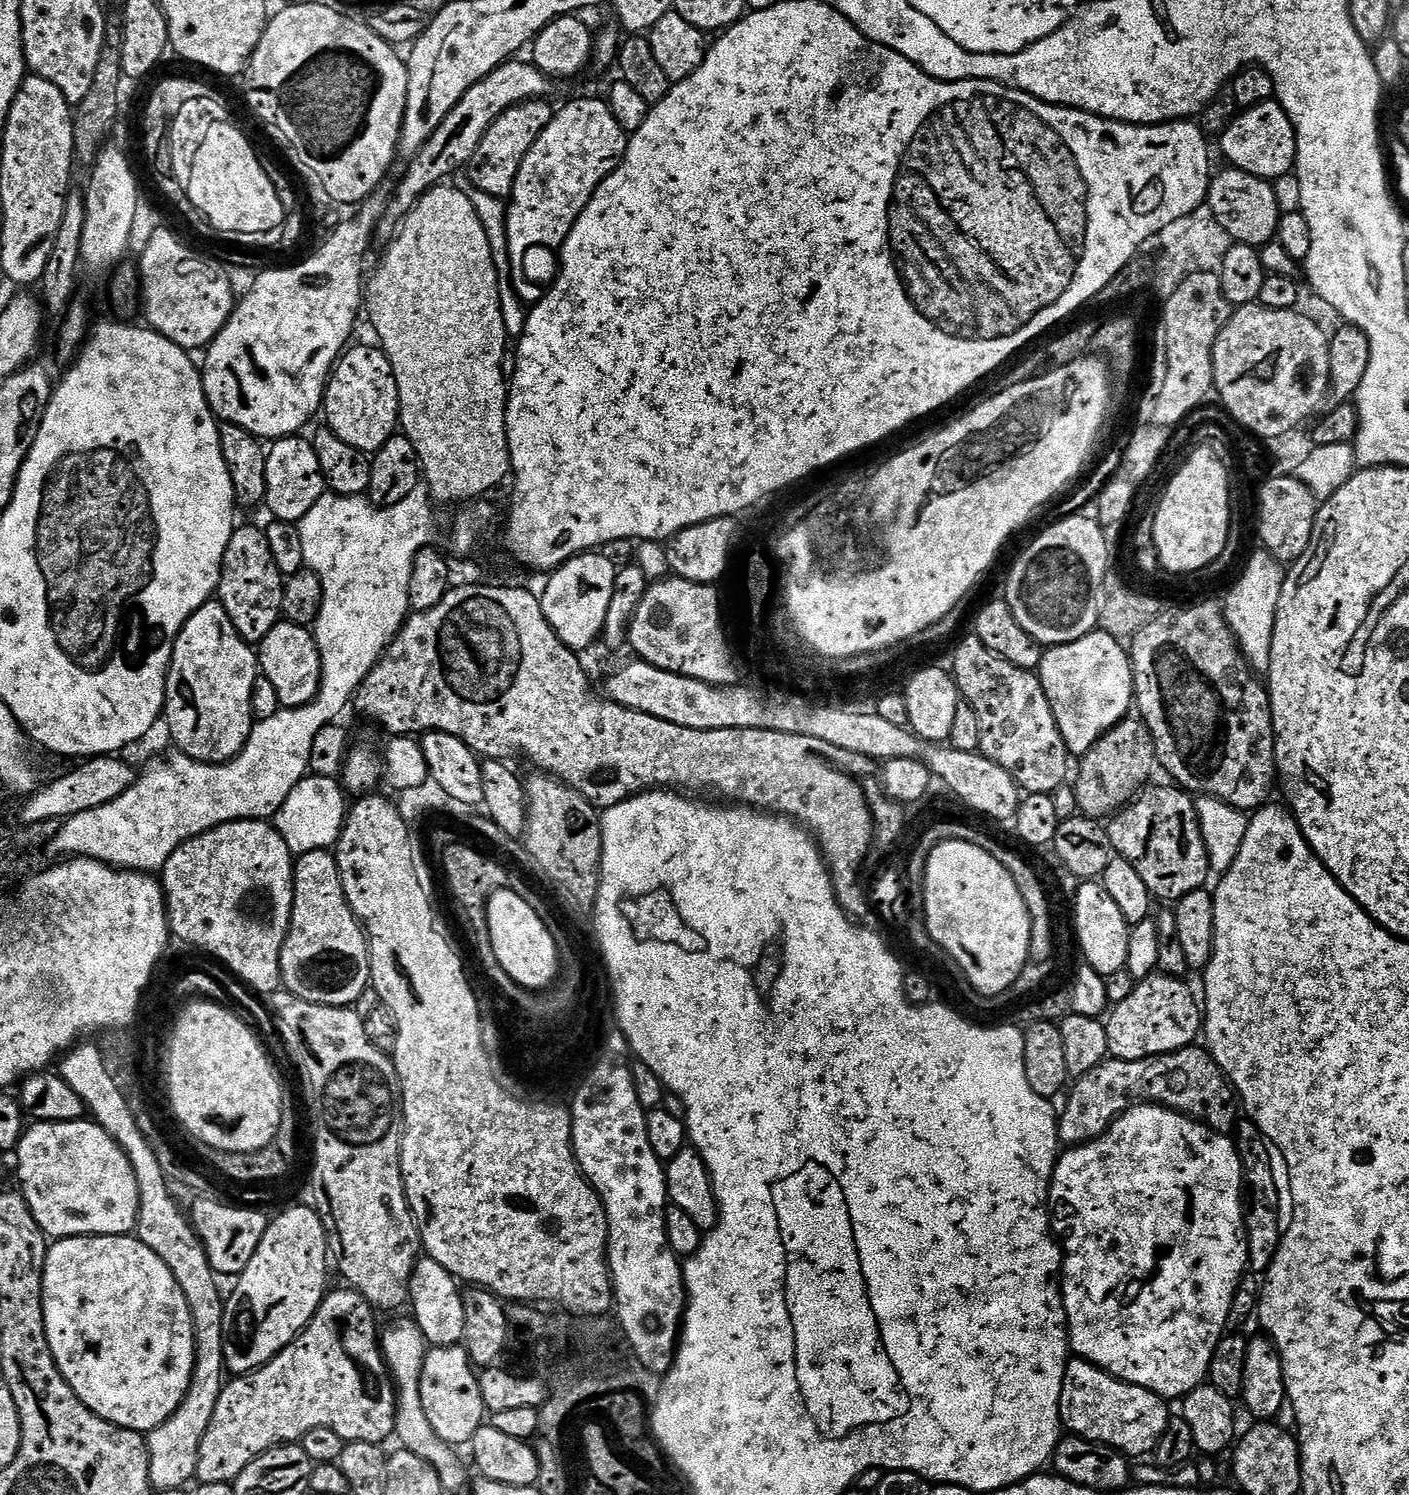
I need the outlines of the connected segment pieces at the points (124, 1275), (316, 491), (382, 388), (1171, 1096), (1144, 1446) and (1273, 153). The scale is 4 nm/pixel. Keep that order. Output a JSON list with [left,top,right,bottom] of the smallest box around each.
[[40,1235,196,1434],[262,435,326,525],[322,347,398,454],[1058,1046,1234,1146],[1060,1359,1169,1458],[1220,98,1296,182]]

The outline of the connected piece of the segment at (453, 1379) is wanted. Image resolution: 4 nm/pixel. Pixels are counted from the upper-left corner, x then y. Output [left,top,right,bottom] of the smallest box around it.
[420,1347,486,1445]

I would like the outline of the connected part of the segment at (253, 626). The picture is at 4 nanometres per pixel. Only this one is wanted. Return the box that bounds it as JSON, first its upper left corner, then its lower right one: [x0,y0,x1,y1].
[218,527,282,642]

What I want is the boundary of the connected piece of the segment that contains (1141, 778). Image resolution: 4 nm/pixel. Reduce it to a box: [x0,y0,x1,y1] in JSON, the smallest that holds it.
[1072,718,1156,820]

